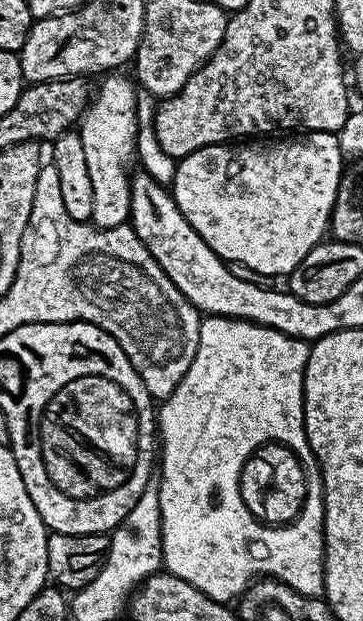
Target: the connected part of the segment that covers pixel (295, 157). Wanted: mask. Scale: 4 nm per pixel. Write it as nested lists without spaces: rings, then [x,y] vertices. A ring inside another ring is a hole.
[[[304,132],[293,135],[291,138],[264,138],[259,142],[211,144],[202,150],[194,150],[194,154],[184,157],[177,163],[170,191],[176,200],[178,210],[182,210],[186,222],[190,222],[190,226],[194,226],[194,230],[198,230],[198,234],[204,239],[206,246],[210,246],[210,250],[214,250],[225,262],[250,266],[250,270],[254,270],[261,278],[268,278],[268,276],[284,278],[296,269],[298,262],[302,262],[302,258],[306,258],[306,254],[310,254],[310,250],[315,244],[319,244],[325,239],[330,228],[332,207],[338,194],[340,178],[346,171],[344,161],[346,161],[346,156],[340,149],[340,137],[334,132]]]

